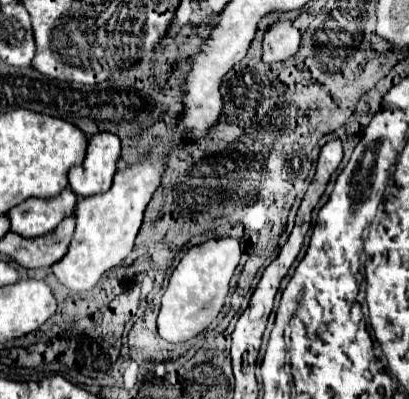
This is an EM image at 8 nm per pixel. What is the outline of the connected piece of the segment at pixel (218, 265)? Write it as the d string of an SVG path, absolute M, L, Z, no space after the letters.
M233 237L209 239L203 245L191 247L175 267L167 291L161 299L157 331L169 343L183 343L203 333L221 313L233 271L241 259L239 241Z

